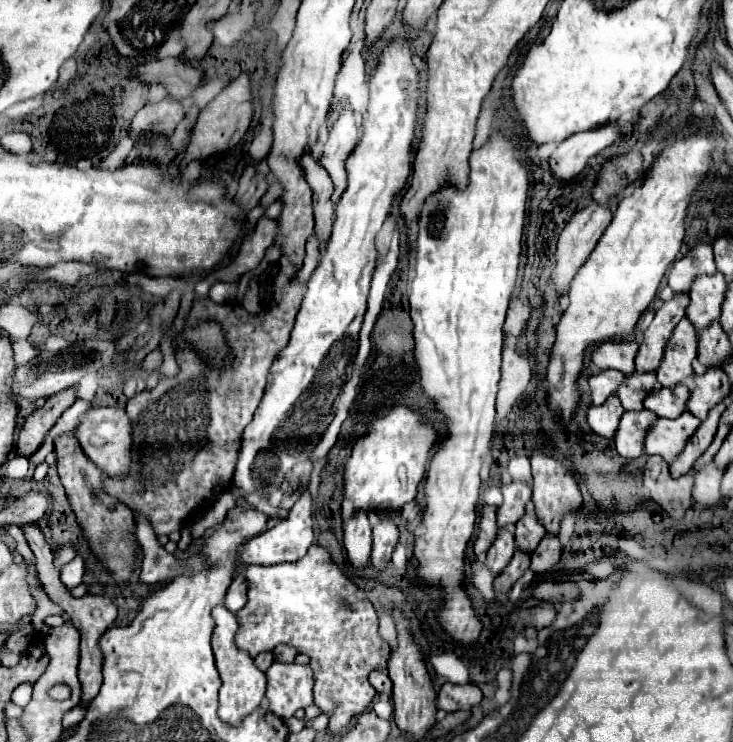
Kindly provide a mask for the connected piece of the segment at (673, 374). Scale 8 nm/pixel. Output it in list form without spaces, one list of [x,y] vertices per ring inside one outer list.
[[[682,318],[676,326],[670,342],[666,344],[664,358],[656,370],[662,386],[676,386],[688,376],[694,376],[692,360],[696,358],[696,328]]]

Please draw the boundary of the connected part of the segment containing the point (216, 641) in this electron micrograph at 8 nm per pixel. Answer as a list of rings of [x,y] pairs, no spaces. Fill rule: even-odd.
[[[216,606],[212,610],[212,618],[216,622],[216,628],[212,634],[212,650],[214,650],[214,658],[216,658],[216,668],[222,678],[218,716],[222,722],[226,722],[230,726],[240,726],[244,716],[248,716],[256,708],[260,708],[264,694],[266,694],[266,676],[262,670],[256,668],[254,660],[246,652],[236,648],[236,644],[234,644],[234,634],[238,630],[236,616],[230,610],[226,610],[224,606]]]

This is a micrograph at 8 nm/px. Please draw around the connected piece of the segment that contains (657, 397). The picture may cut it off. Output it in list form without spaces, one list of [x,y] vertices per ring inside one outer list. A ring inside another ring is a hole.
[[[686,384],[676,388],[662,388],[644,400],[644,408],[652,410],[660,418],[678,418],[682,412],[686,412],[688,398],[690,388]]]

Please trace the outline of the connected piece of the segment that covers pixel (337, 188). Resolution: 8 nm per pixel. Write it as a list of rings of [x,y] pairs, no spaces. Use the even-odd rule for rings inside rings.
[[[346,106],[330,130],[328,142],[324,146],[324,158],[322,158],[322,166],[326,168],[326,172],[334,182],[334,194],[332,194],[334,204],[340,200],[342,192],[346,190],[348,184],[346,158],[348,154],[352,154],[352,146],[356,144],[356,140],[358,140],[356,116],[354,110]]]

